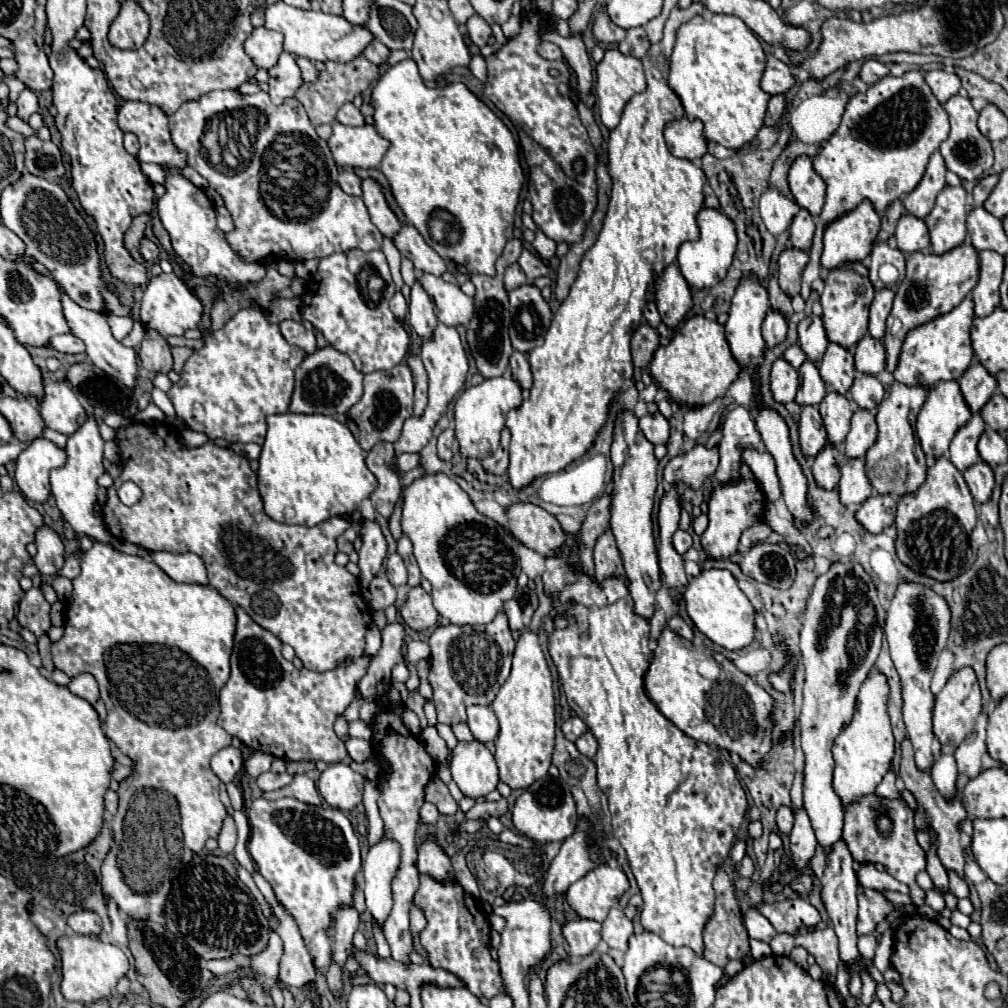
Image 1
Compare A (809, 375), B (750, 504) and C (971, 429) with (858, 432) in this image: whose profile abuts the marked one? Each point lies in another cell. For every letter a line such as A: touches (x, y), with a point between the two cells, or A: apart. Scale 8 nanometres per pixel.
A: apart
B: apart
C: apart

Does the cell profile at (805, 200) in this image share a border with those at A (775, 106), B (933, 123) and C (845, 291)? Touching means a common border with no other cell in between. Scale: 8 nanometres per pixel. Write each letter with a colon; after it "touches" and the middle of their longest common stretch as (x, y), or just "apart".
A: apart
B: touches (824, 187)
C: apart

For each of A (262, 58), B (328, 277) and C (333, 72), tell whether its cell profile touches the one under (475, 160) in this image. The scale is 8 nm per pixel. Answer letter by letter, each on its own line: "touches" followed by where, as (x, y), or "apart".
A: apart
B: apart
C: touches (376, 80)

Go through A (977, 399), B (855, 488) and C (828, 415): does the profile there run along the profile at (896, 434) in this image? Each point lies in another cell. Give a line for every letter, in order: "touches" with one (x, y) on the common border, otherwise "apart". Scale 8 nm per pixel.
A: apart
B: touches (867, 476)
C: apart

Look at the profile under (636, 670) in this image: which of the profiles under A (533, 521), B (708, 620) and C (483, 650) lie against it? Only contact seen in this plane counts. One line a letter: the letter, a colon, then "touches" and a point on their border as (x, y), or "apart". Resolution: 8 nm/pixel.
A: touches (560, 552)
B: apart
C: apart

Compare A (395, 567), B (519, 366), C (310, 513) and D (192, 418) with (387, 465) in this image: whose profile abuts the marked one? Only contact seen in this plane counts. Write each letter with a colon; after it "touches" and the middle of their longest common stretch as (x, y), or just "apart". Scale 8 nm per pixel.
A: apart
B: apart
C: touches (371, 474)
D: apart

